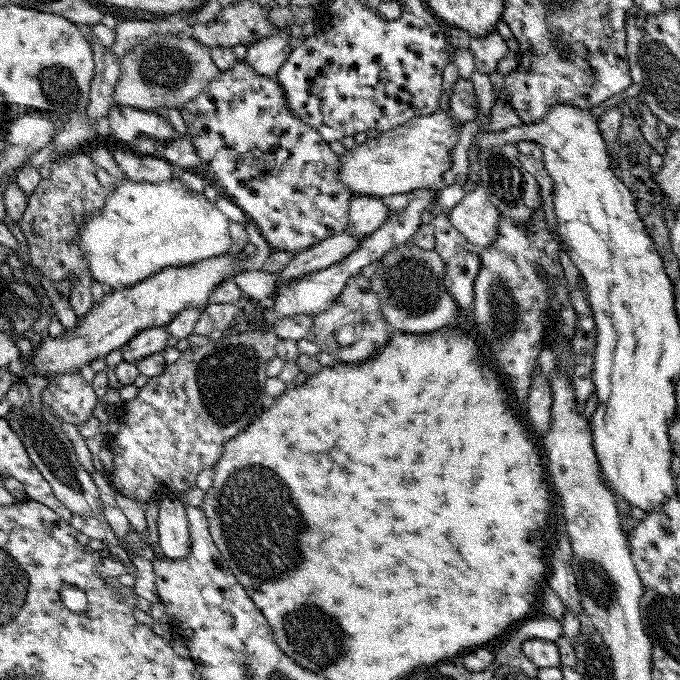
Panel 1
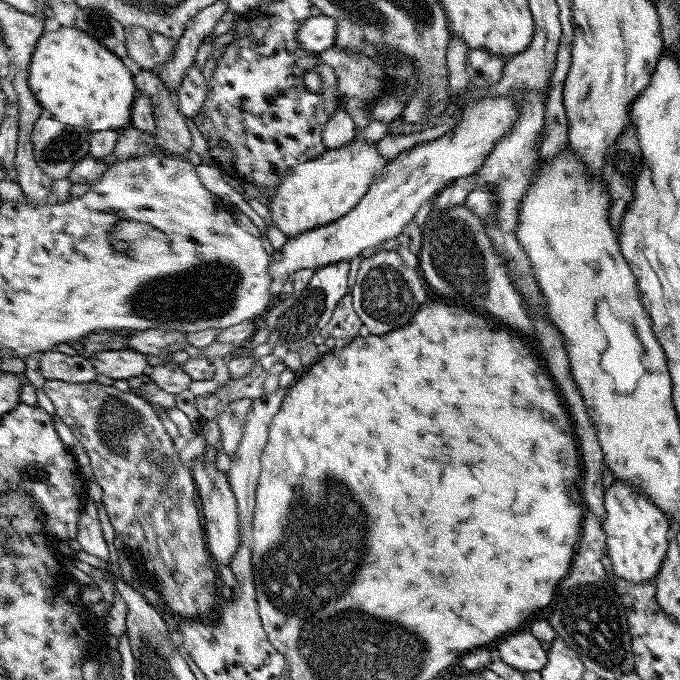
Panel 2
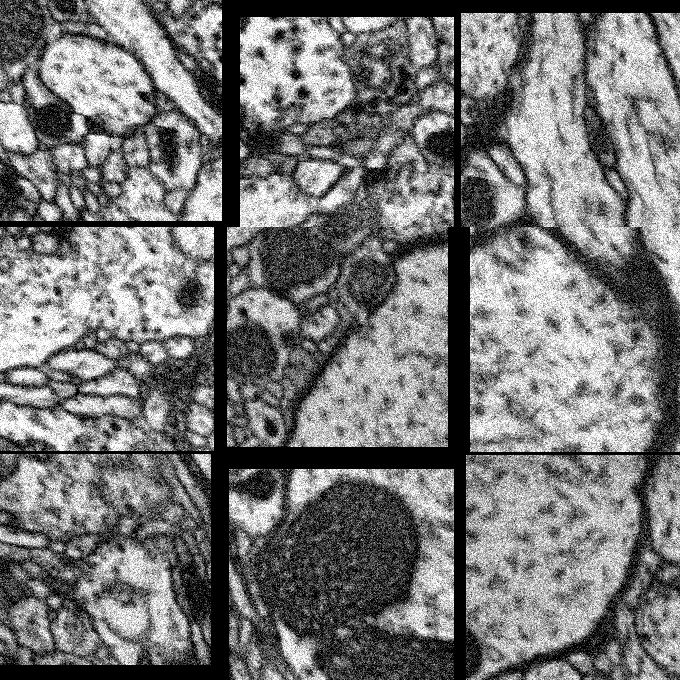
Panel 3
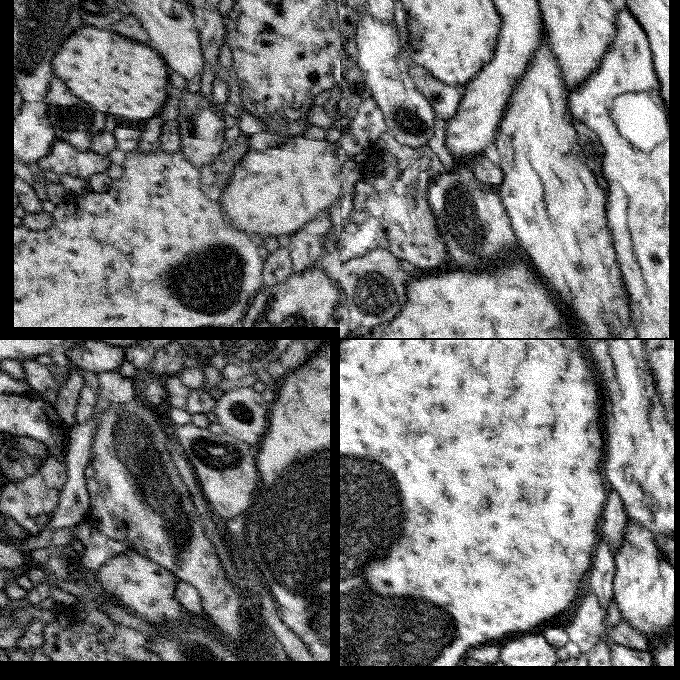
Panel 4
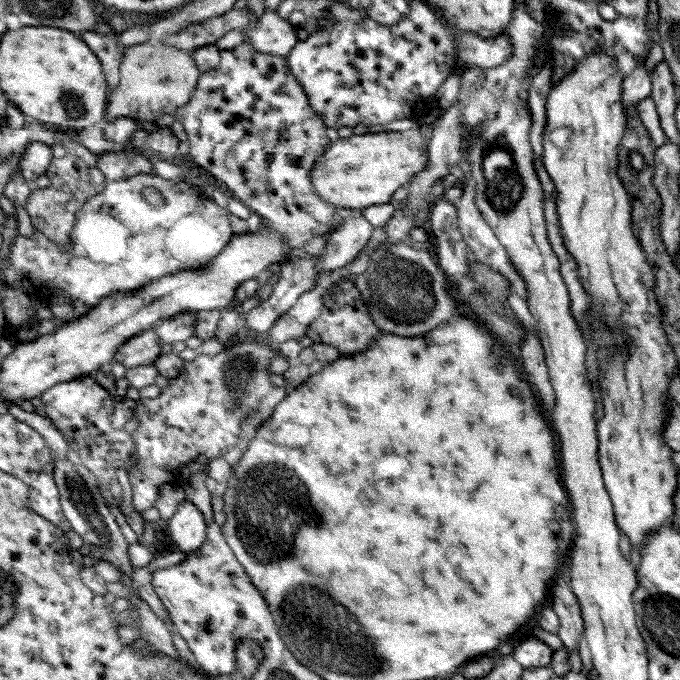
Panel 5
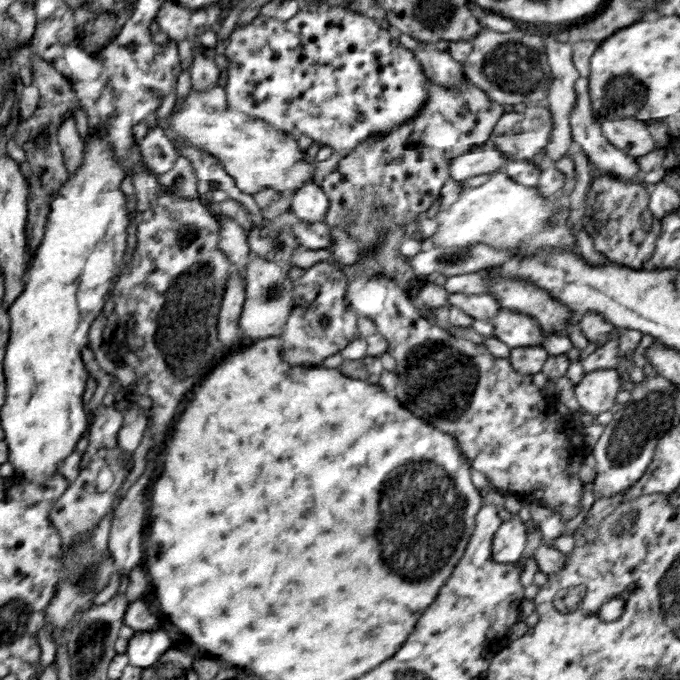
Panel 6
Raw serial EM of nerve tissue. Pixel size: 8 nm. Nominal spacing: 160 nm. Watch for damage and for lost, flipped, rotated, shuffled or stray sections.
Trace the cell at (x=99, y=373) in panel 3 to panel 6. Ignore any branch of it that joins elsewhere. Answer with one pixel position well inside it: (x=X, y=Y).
(x=514, y=330)

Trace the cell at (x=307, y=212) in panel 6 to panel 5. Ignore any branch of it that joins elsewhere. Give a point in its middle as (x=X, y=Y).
(x=342, y=246)

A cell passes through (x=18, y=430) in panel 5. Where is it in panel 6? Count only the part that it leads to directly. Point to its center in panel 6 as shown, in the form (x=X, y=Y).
(x=671, y=464)

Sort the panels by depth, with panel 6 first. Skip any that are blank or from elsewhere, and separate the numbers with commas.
6, 1, 5, 2, 4, 3

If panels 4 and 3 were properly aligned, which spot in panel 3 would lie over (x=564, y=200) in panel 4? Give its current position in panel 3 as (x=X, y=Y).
(x=582, y=206)

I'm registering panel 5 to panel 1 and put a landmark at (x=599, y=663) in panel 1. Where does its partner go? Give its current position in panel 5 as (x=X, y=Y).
(x=591, y=657)

